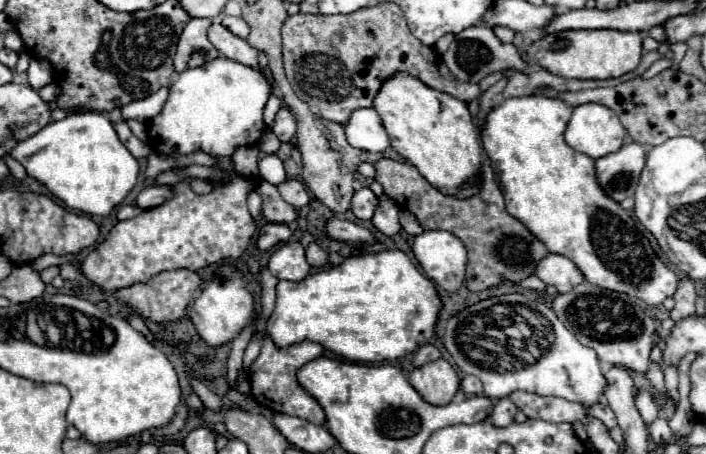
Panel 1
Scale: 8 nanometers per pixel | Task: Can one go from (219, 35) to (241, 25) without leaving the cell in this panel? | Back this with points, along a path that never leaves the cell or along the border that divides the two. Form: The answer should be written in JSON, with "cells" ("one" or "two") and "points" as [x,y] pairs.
{"cells":"two","points":[[219,20],[220,23],[223,26],[225,26],[227,30],[230,30],[233,34],[235,34],[235,36],[247,39]]}

